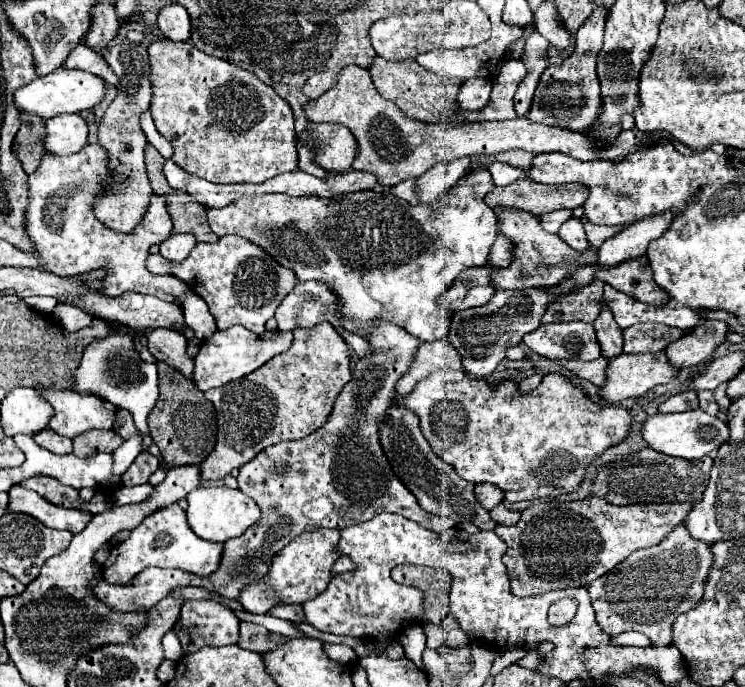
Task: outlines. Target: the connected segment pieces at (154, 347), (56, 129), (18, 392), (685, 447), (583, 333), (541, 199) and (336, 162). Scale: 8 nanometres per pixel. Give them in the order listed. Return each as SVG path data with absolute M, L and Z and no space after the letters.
M153 328L149 332L143 332L147 338L147 348L149 352L161 360L167 362L169 366L177 368L183 372L187 378L193 376L193 358L187 356L187 338L179 334L177 330L167 330L167 328Z
M61 114L45 122L45 148L51 154L75 154L87 144L87 122L79 114Z
M15 388L1 402L1 426L7 436L35 436L49 426L51 418L53 408L35 388Z
M699 408L681 412L681 414L659 414L657 412L657 414L647 416L641 422L641 436L651 448L655 448L661 454L697 460L701 456L711 456L719 450L719 446L729 436L729 426L725 422L721 422L717 416L709 416L709 414L701 412Z
M571 322L571 324L541 324L537 330L525 334L523 344L533 352L549 358L549 360L597 360L601 356L601 348L591 324Z
M517 180L509 186L495 186L487 196L487 204L507 206L515 210L525 210L529 214L541 216L553 210L575 210L583 206L587 198L587 188L581 184L561 184L561 186L545 186L531 180Z
M311 122L303 138L315 150L313 162L317 166L335 174L349 172L357 156L357 142L349 128L333 122Z

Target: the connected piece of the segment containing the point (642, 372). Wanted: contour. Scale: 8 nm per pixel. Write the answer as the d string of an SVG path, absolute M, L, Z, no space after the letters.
M621 352L615 358L607 358L607 378L597 394L599 394L599 398L613 402L613 404L627 400L627 398L639 398L649 388L671 382L677 376L677 372L679 372L679 368L675 368L667 362L665 352L657 352L657 354L647 352L647 354L637 354L637 356L629 356L625 352Z

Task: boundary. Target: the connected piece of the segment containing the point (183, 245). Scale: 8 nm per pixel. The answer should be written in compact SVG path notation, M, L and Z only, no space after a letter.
M177 234L167 238L159 248L159 254L169 262L181 262L189 256L189 252L195 246L195 238L191 234Z

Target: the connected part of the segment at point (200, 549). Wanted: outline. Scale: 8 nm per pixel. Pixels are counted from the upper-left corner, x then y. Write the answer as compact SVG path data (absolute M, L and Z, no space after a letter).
M173 504L169 508L163 508L147 516L135 530L131 530L131 536L127 540L111 548L109 558L103 564L103 578L109 584L127 584L137 576L137 572L145 570L147 566L181 568L199 576L209 576L217 570L221 552L223 552L223 544L197 538L197 534L189 528L187 516L181 510L181 506Z

